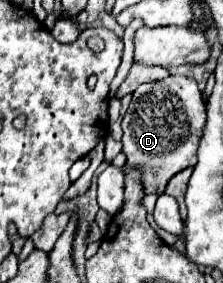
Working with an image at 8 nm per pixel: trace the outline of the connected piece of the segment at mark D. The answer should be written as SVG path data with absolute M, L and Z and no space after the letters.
M168 76L164 80L138 86L136 92L132 94L130 108L126 110L122 120L122 132L124 132L122 152L126 154L126 164L122 170L124 172L132 168L140 170L140 184L144 186L144 194L158 194L158 196L164 194L164 188L174 174L196 164L196 150L202 138L204 124L206 124L206 104L202 102L202 94L196 80L186 76Z

